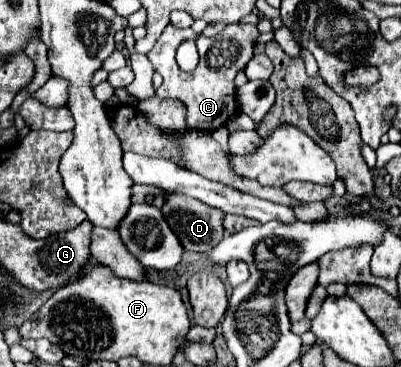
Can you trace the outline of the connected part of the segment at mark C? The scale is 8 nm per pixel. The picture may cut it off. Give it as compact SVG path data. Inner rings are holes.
M168 24L164 28L162 36L158 38L156 46L148 52L148 58L154 64L156 72L162 74L162 78L164 78L164 84L156 90L156 96L158 98L178 98L180 102L188 102L190 128L206 130L206 132L218 130L238 112L234 76L242 68L246 68L246 64L254 56L256 36L258 36L256 24L230 24L214 38L206 38L192 30L182 30L182 28ZM188 38L192 38L196 42L198 52L200 52L200 64L196 66L194 72L184 72L176 64L176 50Z

